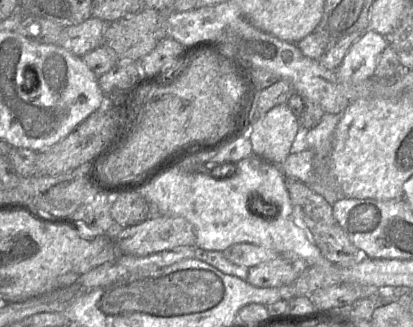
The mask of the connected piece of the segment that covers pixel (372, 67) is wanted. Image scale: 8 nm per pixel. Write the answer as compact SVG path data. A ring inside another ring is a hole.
M369 29L346 53L336 70L338 79L356 84L374 77L378 59L388 45L385 36Z

